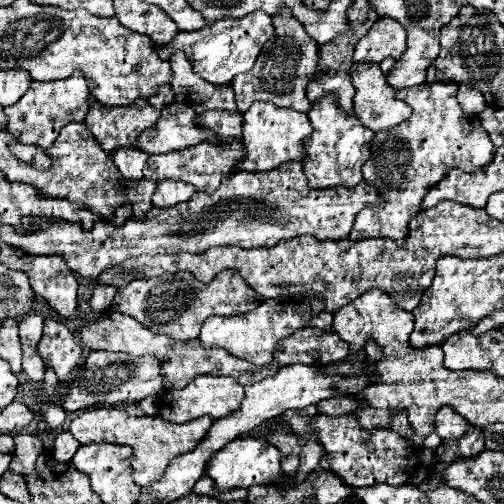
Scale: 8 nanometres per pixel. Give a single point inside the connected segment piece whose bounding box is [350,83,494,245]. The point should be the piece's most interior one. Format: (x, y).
(406, 161)

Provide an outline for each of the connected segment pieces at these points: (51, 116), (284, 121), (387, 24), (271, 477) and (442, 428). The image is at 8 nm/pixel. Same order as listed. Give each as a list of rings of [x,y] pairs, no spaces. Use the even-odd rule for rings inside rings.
[[[74,73],[68,79],[48,81],[48,83],[32,81],[30,89],[22,95],[22,99],[4,109],[8,115],[6,131],[24,143],[32,143],[46,149],[56,141],[64,125],[72,121],[84,121],[88,113],[88,97],[90,97],[90,91],[86,87],[86,79],[82,73]]]
[[[252,103],[252,107],[244,113],[244,127],[242,127],[242,143],[246,149],[246,159],[238,165],[238,171],[270,171],[276,165],[286,161],[302,161],[304,137],[312,135],[312,125],[308,117],[294,109],[284,109],[268,103]]]
[[[380,17],[358,41],[354,61],[380,63],[384,57],[398,59],[406,49],[406,29],[396,19]]]
[[[240,437],[234,439],[232,443],[228,443],[224,449],[220,449],[214,457],[210,457],[208,467],[206,467],[206,475],[214,481],[216,491],[230,491],[230,489],[238,489],[238,487],[252,487],[252,485],[264,485],[264,483],[274,483],[280,475],[280,451],[272,445],[264,447],[262,439],[256,437]]]
[[[442,407],[436,417],[438,417],[436,419],[436,433],[442,439],[460,439],[470,427],[468,421],[464,421],[464,417],[454,413],[450,407]]]

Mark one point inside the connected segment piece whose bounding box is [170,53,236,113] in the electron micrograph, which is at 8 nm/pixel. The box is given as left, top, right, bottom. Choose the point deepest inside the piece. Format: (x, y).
(189, 88)

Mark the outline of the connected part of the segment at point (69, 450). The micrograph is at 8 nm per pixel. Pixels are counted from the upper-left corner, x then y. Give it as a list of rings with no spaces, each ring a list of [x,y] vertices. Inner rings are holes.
[[[62,431],[56,435],[54,439],[54,445],[52,445],[52,457],[60,463],[70,463],[76,449],[80,447],[80,443],[72,437],[70,431]]]

